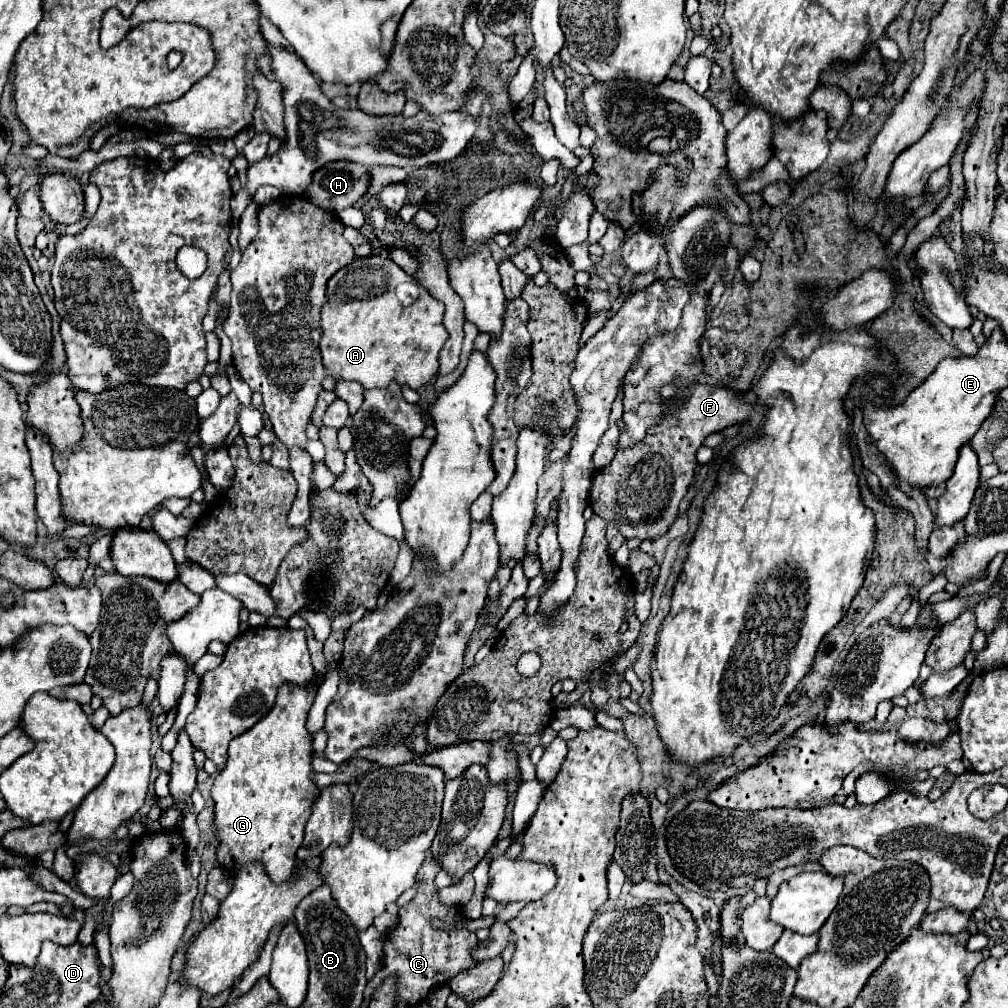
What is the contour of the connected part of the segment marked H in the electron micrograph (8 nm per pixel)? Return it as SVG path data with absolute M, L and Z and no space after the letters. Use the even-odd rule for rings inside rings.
M334 161L312 173L312 183L306 189L306 197L324 207L326 211L340 213L346 207L354 207L366 195L370 187L368 165L354 161Z

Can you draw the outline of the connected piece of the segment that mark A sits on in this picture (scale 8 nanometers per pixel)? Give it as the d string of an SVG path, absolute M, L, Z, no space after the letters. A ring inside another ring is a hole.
M342 267L330 277L326 285L328 301L320 319L320 351L330 377L360 381L366 389L388 387L390 381L418 389L436 375L438 353L448 339L442 327L444 303L422 287L418 301L404 307L394 293L396 285L404 281L412 281L412 277L400 267ZM374 273L378 273L378 279L370 279Z

